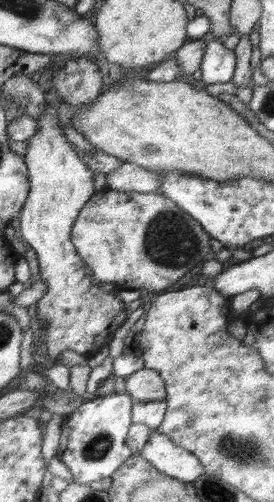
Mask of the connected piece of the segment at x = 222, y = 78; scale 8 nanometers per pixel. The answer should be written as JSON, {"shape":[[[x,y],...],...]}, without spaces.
{"shape":[[[210,37],[207,40],[204,60],[200,64],[201,84],[230,82],[237,70],[237,54],[232,49],[224,48],[220,39]]]}

